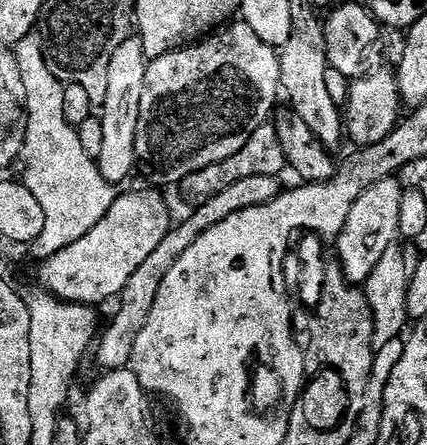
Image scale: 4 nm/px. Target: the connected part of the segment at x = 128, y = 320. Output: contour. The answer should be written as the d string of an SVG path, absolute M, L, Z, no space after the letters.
M251 176L247 180L239 180L236 184L229 185L224 192L219 192L215 200L207 200L207 204L196 207L190 213L193 214L190 218L183 219L178 226L176 223L169 234L163 236L163 241L156 246L155 252L151 252L151 256L147 256L147 260L143 260L143 264L135 268L135 276L131 276L131 280L119 295L121 307L118 308L113 323L106 330L104 327L103 337L100 339L101 347L99 342L96 350L98 349L97 358L105 365L106 371L120 370L130 365L135 340L139 332L143 332L147 324L147 316L151 308L155 308L155 296L159 296L159 284L167 280L167 272L175 268L175 260L179 260L179 256L183 256L183 252L187 252L187 248L191 248L191 244L195 244L195 240L199 240L199 236L207 232L207 228L215 228L215 224L223 224L223 220L227 220L227 216L235 216L235 212L243 212L247 208L259 208L275 200L283 190L283 186L279 183L277 178L271 176Z

